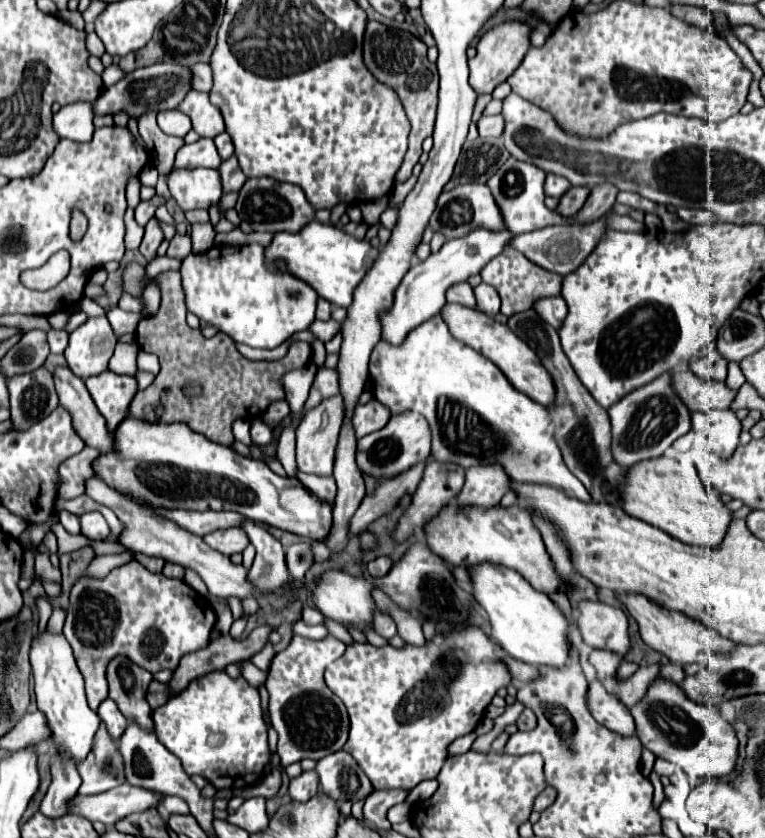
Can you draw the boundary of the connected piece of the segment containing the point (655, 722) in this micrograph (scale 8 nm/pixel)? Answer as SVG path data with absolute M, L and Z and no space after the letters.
M657 676L649 684L645 696L631 708L631 714L635 718L635 732L641 744L655 756L681 766L687 776L721 778L733 770L739 746L733 726L721 718L719 708L693 704L693 700L681 692L679 684Z

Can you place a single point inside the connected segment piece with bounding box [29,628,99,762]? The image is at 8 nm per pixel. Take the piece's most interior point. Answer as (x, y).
(58, 683)

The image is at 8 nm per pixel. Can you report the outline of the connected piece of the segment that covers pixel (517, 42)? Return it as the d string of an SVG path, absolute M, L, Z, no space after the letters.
M505 20L479 38L477 54L469 60L469 72L471 72L469 82L471 82L471 86L475 88L477 94L493 92L493 88L497 84L505 82L513 74L513 70L525 58L525 50L531 46L531 32L533 32L533 28L527 22Z

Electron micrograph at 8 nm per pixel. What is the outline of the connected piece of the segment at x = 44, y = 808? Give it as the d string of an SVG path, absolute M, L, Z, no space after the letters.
M53 756L51 764L51 786L39 806L39 810L49 818L59 818L67 814L67 800L73 798L81 786L81 776L73 760L61 760Z

